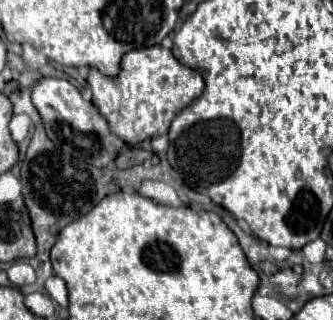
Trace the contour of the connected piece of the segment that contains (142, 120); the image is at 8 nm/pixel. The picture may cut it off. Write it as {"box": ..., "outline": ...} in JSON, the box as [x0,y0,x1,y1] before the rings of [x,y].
{"box":[88,45,204,145],"outline":[[[162,45],[134,49],[122,57],[122,71],[118,77],[106,77],[98,69],[90,69],[88,85],[92,87],[92,101],[108,119],[110,131],[128,145],[144,139],[166,135],[172,119],[190,101],[202,95],[204,79],[198,71],[176,61],[170,49]]]}

